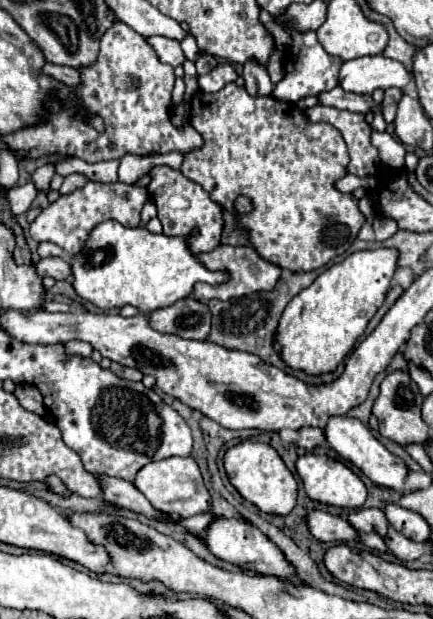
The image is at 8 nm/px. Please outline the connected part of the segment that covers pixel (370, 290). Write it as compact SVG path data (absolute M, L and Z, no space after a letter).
M396 248L358 250L340 264L324 270L308 288L294 296L280 318L276 334L284 362L290 368L304 370L306 374L336 370L356 340L364 334L370 318L382 306L396 272L396 262Z

